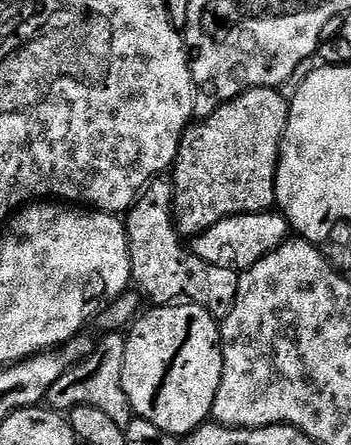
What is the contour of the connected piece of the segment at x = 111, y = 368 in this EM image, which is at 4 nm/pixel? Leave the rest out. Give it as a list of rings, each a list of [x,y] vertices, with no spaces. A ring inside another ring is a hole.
[[[109,333],[105,340],[94,346],[91,354],[83,360],[73,364],[68,371],[51,385],[51,389],[45,394],[45,403],[58,413],[68,413],[77,407],[94,407],[107,413],[111,421],[122,425],[128,424],[131,419],[129,402],[121,388],[121,370],[125,360],[125,335],[121,333]]]

